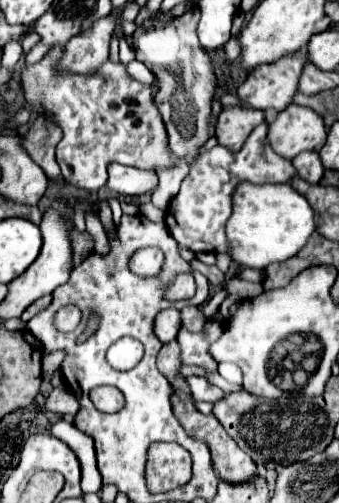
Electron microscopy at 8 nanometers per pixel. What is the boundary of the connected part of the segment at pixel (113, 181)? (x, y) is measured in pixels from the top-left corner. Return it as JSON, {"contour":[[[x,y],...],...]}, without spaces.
{"contour":[[[110,163],[106,185],[120,195],[144,195],[156,189],[158,175],[152,169],[136,169],[120,163]]]}

